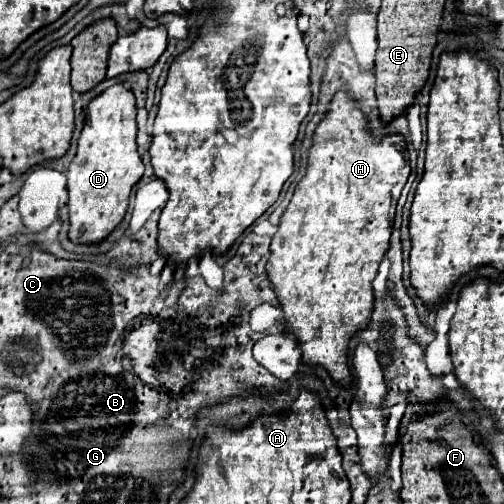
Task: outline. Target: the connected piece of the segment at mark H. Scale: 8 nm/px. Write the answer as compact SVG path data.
M338 91L330 103L328 117L322 119L314 133L314 143L308 155L308 171L296 185L292 201L280 219L266 265L268 279L284 311L286 329L294 333L302 351L302 361L308 365L322 365L338 387L352 385L348 341L356 331L368 327L370 313L374 309L372 281L390 247L396 203L410 175L402 135L384 137L380 143L376 143L376 137L372 137L366 123L366 115L358 109L356 101L352 101L346 91Z

